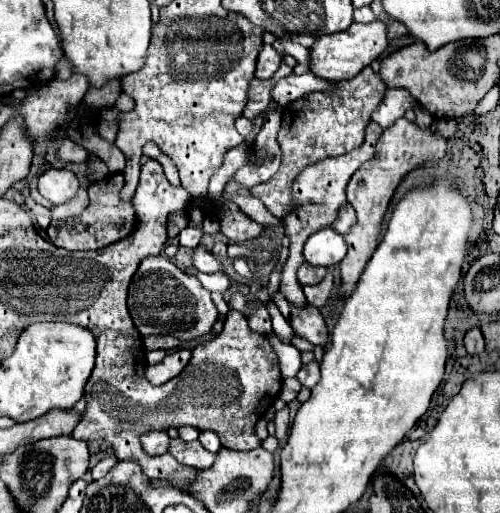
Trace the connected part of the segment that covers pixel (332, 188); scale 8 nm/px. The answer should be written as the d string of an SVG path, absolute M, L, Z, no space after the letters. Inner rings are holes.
M369 122L367 126L367 132L365 132L365 142L355 148L353 152L347 152L347 154L341 154L341 156L335 156L335 158L325 158L313 166L307 166L295 180L293 184L293 196L295 200L299 200L299 208L297 212L289 212L283 222L285 222L285 234L289 236L291 244L289 244L289 256L287 256L287 262L283 266L283 272L281 272L281 284L279 284L279 290L283 296L287 296L291 300L291 304L295 308L303 308L307 306L307 300L305 300L305 294L303 294L303 286L299 284L297 280L297 268L305 262L303 260L303 244L307 242L307 238L325 228L325 226L331 226L331 222L337 218L337 210L347 202L345 198L345 184L349 182L349 176L353 176L353 172L367 160L373 158L375 154L375 144L381 136L381 126L375 124L375 122Z

